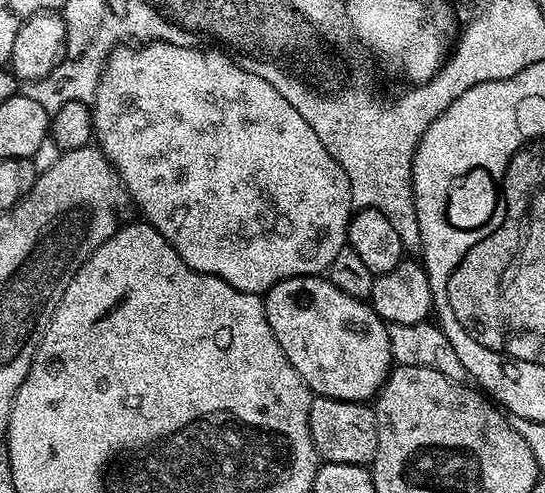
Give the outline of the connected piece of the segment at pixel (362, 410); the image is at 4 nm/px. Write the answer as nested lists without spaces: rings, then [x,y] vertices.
[[[312,396],[309,407],[309,431],[324,462],[370,466],[377,455],[377,423],[370,404],[361,401],[342,401],[332,397]]]

